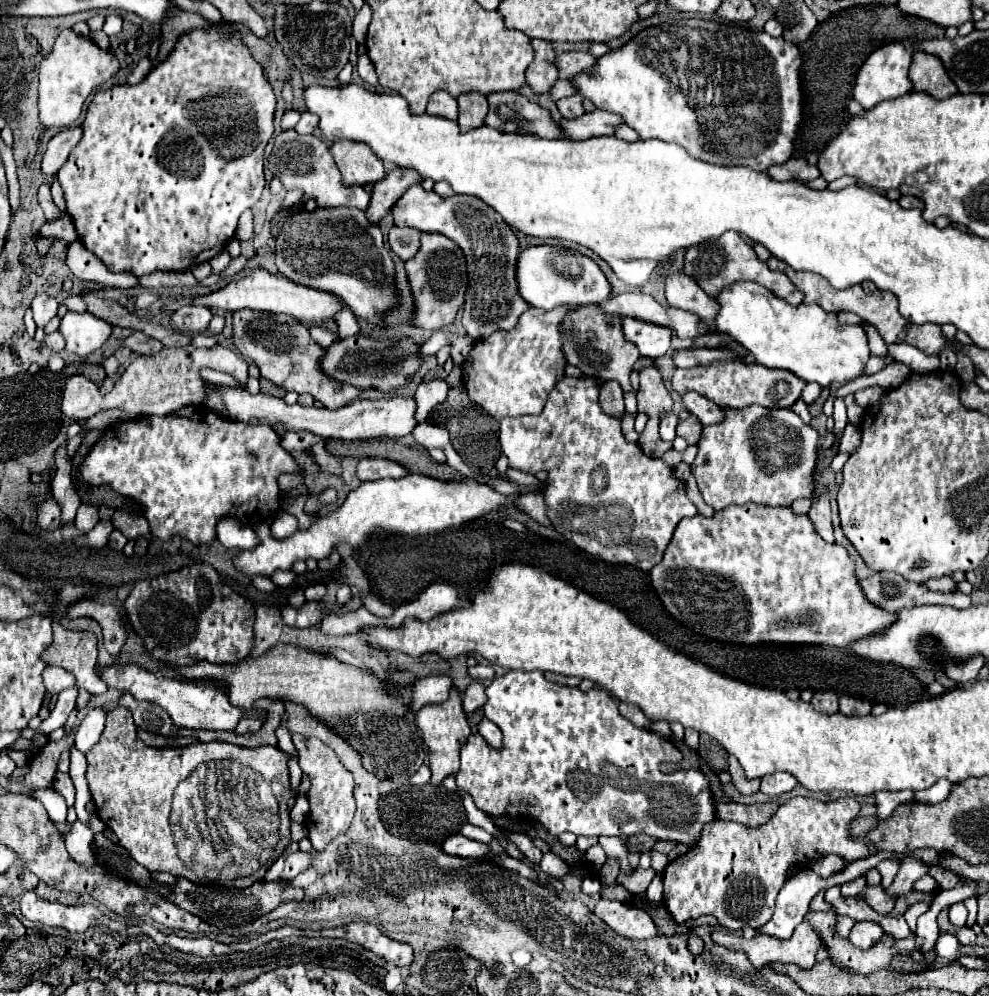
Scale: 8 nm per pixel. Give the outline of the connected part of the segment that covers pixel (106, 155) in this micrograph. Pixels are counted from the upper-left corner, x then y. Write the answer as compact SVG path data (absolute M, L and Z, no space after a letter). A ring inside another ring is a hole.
M191 32L189 36L177 42L177 48L169 54L165 62L153 68L139 84L123 84L107 90L99 90L87 108L83 122L83 138L69 154L69 160L57 172L59 184L63 188L67 214L73 218L79 240L83 246L93 252L111 272L133 272L137 276L151 274L155 270L191 270L197 264L209 262L213 256L225 250L227 242L235 234L237 220L243 210L253 208L263 192L263 150L273 134L273 112L275 112L275 94L263 76L261 64L249 54L237 36L219 34L219 32ZM201 252L207 252L207 258L197 258Z

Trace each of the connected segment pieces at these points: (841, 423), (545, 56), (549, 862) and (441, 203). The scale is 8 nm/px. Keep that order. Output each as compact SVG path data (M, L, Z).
M835 398L835 404L833 404L833 420L835 420L835 438L839 440L841 434L843 434L843 428L847 426L847 412L845 412L845 402L843 398Z
M531 40L531 48L535 52L535 58L525 70L525 82L535 94L545 94L559 78L557 68L553 64L555 50L545 40Z
M547 852L541 858L541 872L545 876L551 876L551 878L559 878L561 880L561 878L565 878L565 876L571 874L571 866L563 858Z
M413 184L401 200L397 200L391 214L395 226L419 228L421 232L439 232L463 248L469 272L463 328L473 340L489 338L489 334L499 328L511 330L517 324L517 318L529 310L529 304L517 294L515 282L515 260L521 250L517 236L485 202L463 194L441 198L435 192L423 190L421 184Z

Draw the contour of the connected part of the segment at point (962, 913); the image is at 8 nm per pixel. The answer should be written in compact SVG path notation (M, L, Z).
M962 902L950 905L949 919L955 927L957 928L964 927L967 922L967 917L968 911Z

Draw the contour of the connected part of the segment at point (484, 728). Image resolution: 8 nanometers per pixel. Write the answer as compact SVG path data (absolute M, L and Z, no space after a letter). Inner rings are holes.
M483 718L481 722L479 722L479 734L491 744L491 746L499 746L501 744L501 730L491 722L491 720L487 720L487 718Z

